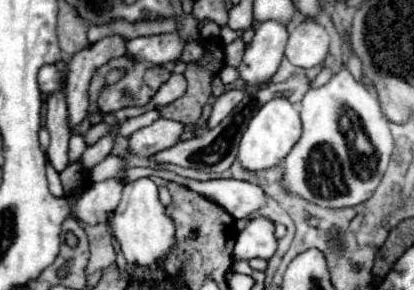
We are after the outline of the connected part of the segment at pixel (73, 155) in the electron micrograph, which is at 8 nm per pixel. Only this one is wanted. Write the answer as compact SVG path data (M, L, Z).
M74 135L74 137L70 139L70 147L68 147L68 159L70 159L70 163L76 163L76 161L82 157L84 149L86 149L84 137L80 137L80 135Z

